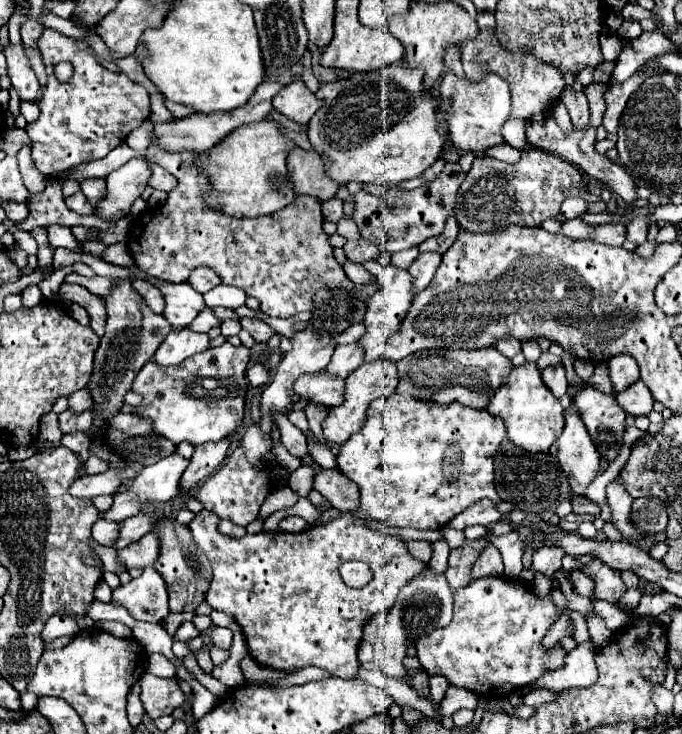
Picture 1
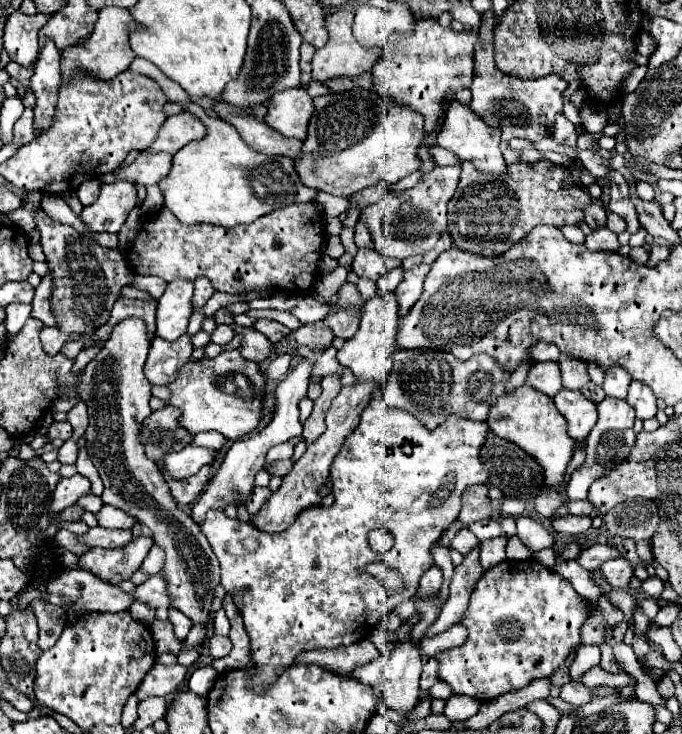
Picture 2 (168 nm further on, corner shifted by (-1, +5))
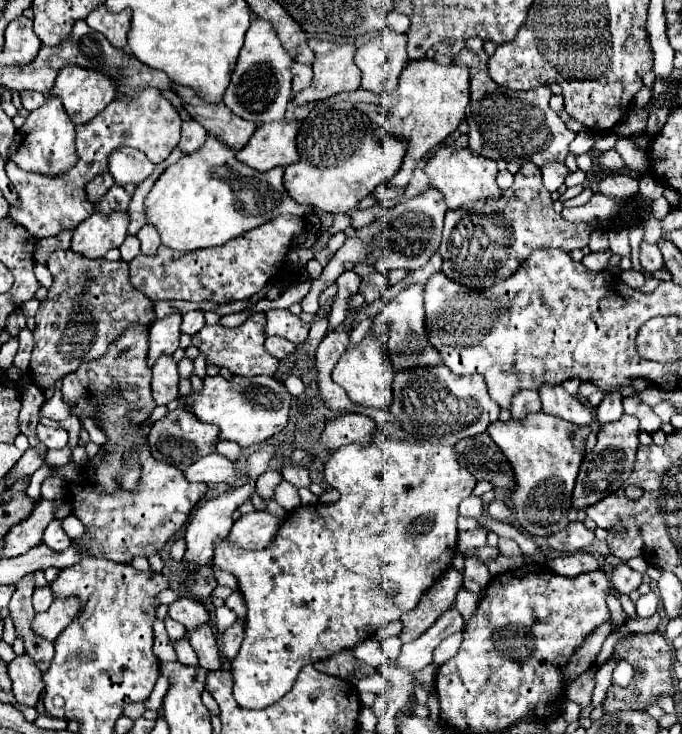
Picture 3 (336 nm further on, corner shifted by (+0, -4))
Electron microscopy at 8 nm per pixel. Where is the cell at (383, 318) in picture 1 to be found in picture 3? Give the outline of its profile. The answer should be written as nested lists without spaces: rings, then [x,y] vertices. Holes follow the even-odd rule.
[[[367,334],[357,346],[349,348],[339,362],[333,368],[333,382],[337,382],[341,388],[345,388],[345,392],[349,394],[349,398],[357,404],[363,406],[373,406],[373,408],[383,408],[389,410],[391,406],[391,398],[393,398],[393,390],[391,390],[391,382],[393,382],[393,368],[385,356],[385,342],[377,336],[377,334]]]

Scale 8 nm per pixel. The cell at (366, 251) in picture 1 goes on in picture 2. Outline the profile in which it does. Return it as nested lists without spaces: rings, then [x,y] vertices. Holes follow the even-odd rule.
[[[368,249],[358,251],[358,255],[352,263],[352,271],[358,277],[372,279],[372,281],[378,281],[380,277],[384,277],[388,273],[388,269],[384,265],[384,257],[378,251],[368,251]]]

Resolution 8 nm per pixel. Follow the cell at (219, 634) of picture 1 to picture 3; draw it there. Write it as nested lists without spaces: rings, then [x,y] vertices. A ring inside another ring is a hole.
[[[221,606],[215,610],[215,624],[217,624],[219,632],[225,632],[235,620],[237,620],[235,612],[231,612],[227,606]]]

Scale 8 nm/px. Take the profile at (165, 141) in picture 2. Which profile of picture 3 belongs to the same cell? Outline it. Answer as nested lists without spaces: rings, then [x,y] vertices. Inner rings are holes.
[[[187,120],[183,122],[183,130],[181,130],[181,140],[179,140],[179,148],[189,154],[193,150],[199,150],[205,142],[205,136],[207,136],[207,130],[195,122],[195,120]]]

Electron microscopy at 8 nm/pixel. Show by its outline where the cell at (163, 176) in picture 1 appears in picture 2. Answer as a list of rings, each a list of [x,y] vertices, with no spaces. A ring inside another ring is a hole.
[[[140,151],[130,165],[126,165],[116,173],[116,177],[140,185],[158,185],[158,181],[170,173],[170,167],[172,167],[172,155]]]

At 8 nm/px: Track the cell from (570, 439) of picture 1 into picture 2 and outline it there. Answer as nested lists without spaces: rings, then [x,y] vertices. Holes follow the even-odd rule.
[[[562,389],[554,397],[554,405],[568,421],[568,435],[576,439],[580,447],[584,447],[586,435],[596,425],[596,403],[588,401],[580,391]]]

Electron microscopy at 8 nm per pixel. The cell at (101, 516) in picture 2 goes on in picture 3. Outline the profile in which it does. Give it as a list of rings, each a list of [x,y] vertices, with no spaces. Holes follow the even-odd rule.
[[[149,446],[141,450],[141,486],[137,486],[137,494],[129,498],[129,494],[105,494],[97,490],[97,486],[77,486],[77,482],[69,484],[69,492],[73,498],[89,498],[93,506],[77,506],[79,520],[89,528],[85,538],[73,542],[89,542],[89,550],[93,556],[107,558],[113,562],[131,562],[135,556],[149,556],[163,550],[165,542],[187,522],[195,504],[207,494],[207,484],[187,482],[183,472],[171,464],[155,462],[149,454]]]

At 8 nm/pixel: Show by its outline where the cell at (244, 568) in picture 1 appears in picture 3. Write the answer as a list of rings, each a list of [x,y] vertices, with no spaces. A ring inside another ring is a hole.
[[[395,424],[375,426],[369,444],[351,442],[335,450],[325,462],[323,474],[339,490],[339,500],[327,506],[317,504],[313,512],[305,512],[305,506],[293,510],[265,550],[241,550],[227,538],[215,542],[211,564],[237,578],[249,610],[245,618],[245,640],[237,658],[231,662],[233,696],[239,706],[271,706],[287,694],[303,666],[341,650],[351,650],[387,622],[413,610],[423,592],[451,568],[459,532],[457,506],[477,486],[477,478],[457,462],[455,446],[411,442]],[[383,578],[397,582],[401,594],[387,598],[379,590],[379,580]]]

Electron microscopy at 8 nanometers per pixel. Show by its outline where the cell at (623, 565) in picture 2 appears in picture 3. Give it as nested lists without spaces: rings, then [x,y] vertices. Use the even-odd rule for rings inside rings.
[[[621,564],[615,570],[611,570],[611,586],[619,594],[631,594],[633,590],[637,590],[641,586],[641,578],[643,576],[631,570],[627,564]]]

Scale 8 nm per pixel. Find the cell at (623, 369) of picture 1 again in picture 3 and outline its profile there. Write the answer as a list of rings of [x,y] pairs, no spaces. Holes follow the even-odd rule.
[[[611,392],[611,394],[605,394],[603,402],[597,406],[597,412],[595,412],[595,418],[599,424],[607,424],[607,422],[615,422],[617,418],[621,418],[623,414],[623,406],[621,406],[621,394],[619,392]]]

